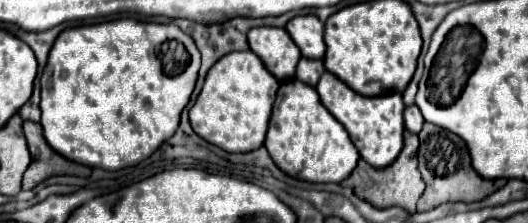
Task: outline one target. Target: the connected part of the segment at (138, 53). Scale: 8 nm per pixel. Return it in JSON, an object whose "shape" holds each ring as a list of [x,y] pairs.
{"shape":[[[117,19],[97,25],[65,29],[41,75],[41,127],[47,143],[59,155],[101,169],[123,169],[137,165],[157,151],[179,127],[179,115],[191,99],[197,71],[201,65],[195,41],[177,25],[141,23],[135,19]]]}

